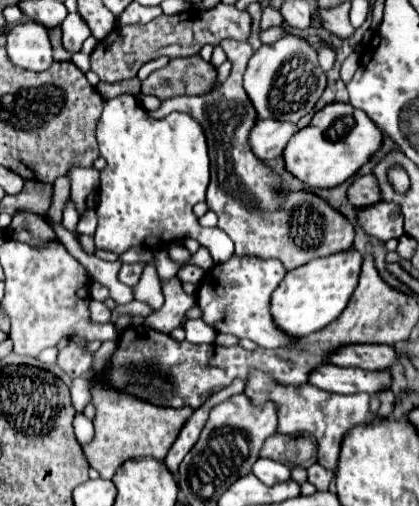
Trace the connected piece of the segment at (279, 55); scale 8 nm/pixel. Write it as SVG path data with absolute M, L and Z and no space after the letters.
M284 34L274 44L264 44L252 54L244 72L244 88L258 112L258 118L298 122L322 96L326 74L318 64L316 50L304 38Z

